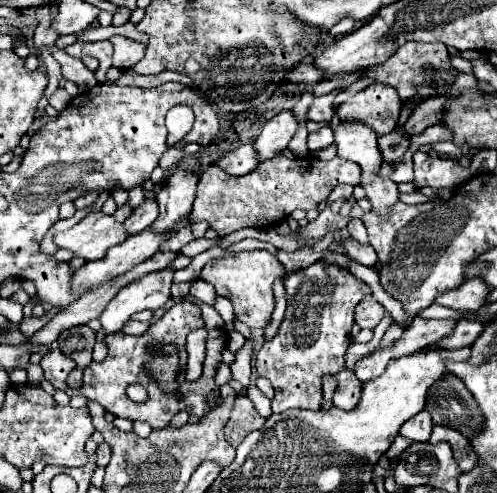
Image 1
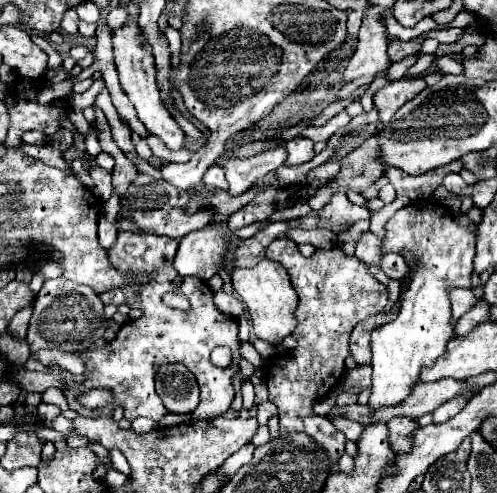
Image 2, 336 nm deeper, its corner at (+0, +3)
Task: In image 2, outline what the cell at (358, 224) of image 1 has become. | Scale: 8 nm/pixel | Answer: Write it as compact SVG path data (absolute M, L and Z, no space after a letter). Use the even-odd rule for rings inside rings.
M276 238L266 248L266 256L280 262L288 270L292 286L300 298L296 306L298 326L292 332L298 346L290 350L290 356L272 358L266 366L270 400L278 406L280 434L286 436L294 430L306 432L320 448L332 454L332 462L338 462L344 454L346 436L338 432L328 418L316 416L312 406L314 402L326 398L328 392L342 382L346 372L344 358L350 354L350 332L356 322L380 312L388 304L388 290L368 274L366 266L358 258L346 256L338 246L332 250L316 250L310 258L306 258L298 252L296 242Z

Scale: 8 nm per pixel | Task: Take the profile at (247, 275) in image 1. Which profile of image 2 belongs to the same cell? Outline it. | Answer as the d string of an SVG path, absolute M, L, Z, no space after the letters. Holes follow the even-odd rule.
M262 258L252 268L232 268L230 278L232 278L236 294L242 298L242 302L246 304L246 308L250 312L252 326L254 326L254 332L258 338L268 340L270 344L276 344L278 340L282 340L296 328L294 308L298 304L298 296L292 290L288 272L284 270L282 264Z

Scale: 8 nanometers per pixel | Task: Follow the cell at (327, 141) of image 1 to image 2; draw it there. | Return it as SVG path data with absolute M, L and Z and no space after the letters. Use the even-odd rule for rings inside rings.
M296 136L294 140L286 142L286 150L288 150L286 166L298 166L298 164L304 164L316 156L314 142L304 136Z

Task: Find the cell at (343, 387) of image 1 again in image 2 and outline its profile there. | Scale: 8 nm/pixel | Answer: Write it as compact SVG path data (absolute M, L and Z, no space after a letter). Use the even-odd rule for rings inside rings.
M396 416L396 418L390 418L386 422L388 426L388 444L394 452L402 452L402 450L408 450L408 444L410 444L410 434L412 430L416 430L416 422L410 420L410 418L402 418L402 416Z

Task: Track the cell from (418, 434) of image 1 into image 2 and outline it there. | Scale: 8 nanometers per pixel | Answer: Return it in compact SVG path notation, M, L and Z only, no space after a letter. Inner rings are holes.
M454 398L454 400L444 402L442 406L438 406L438 408L432 412L432 424L442 424L442 422L450 420L450 418L456 416L464 406L466 406L466 400L464 400L464 398Z

